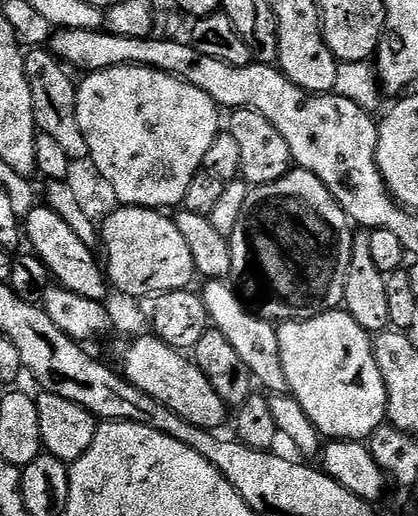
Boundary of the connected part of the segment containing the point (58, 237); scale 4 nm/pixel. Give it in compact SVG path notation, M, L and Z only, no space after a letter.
M47 204L36 206L22 218L22 234L30 245L31 253L36 254L47 268L49 275L63 290L74 292L74 296L82 296L86 300L104 302L110 294L110 283L106 271L98 257L97 251L86 248L78 235L72 231L70 224L58 216Z

